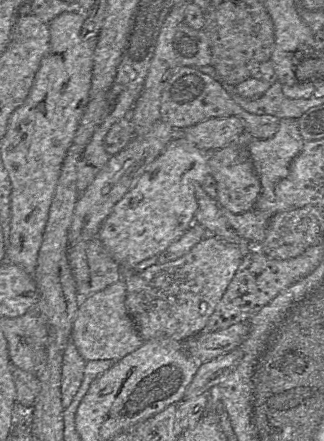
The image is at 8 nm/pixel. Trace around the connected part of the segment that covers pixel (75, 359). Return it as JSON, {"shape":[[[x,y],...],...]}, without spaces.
{"shape":[[[70,341],[63,354],[61,378],[61,403],[67,408],[77,393],[83,379],[86,361]]]}

